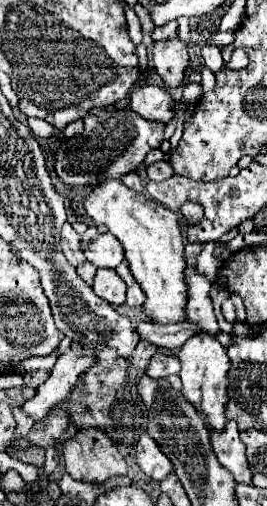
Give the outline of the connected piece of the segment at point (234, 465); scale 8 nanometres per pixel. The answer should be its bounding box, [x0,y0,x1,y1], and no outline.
[211,421,251,485]

